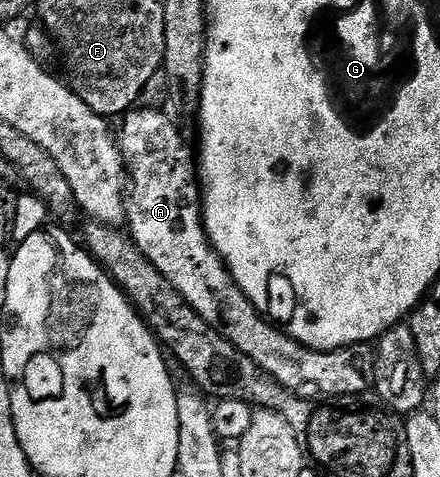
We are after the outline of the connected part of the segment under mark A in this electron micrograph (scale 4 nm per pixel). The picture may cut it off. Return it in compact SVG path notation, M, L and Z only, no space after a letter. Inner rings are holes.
M138 107L125 113L120 121L121 133L116 133L115 139L121 149L121 158L124 161L127 173L127 195L125 197L125 224L127 232L133 241L143 250L143 254L183 294L187 306L211 326L235 350L247 354L251 362L255 362L259 369L265 371L277 383L281 383L286 390L297 393L298 396L308 398L357 398L365 391L370 391L373 382L374 349L369 344L350 344L338 346L330 352L320 352L308 348L295 338L291 338L288 331L274 326L260 310L253 305L239 290L233 281L229 268L221 261L221 255L213 249L212 242L205 232L205 221L201 219L201 197L198 185L195 183L195 156L189 153L185 140L181 137L182 129L169 119L164 111L152 112L149 108Z

